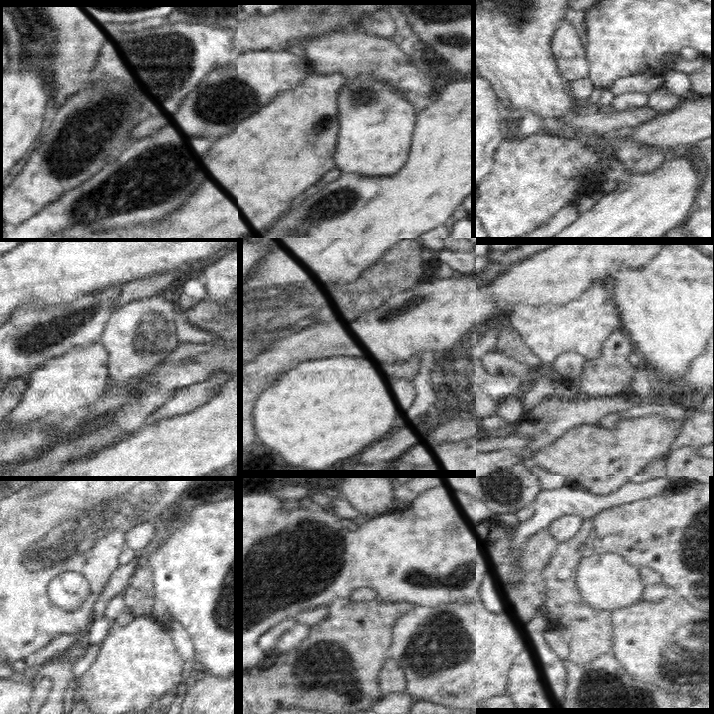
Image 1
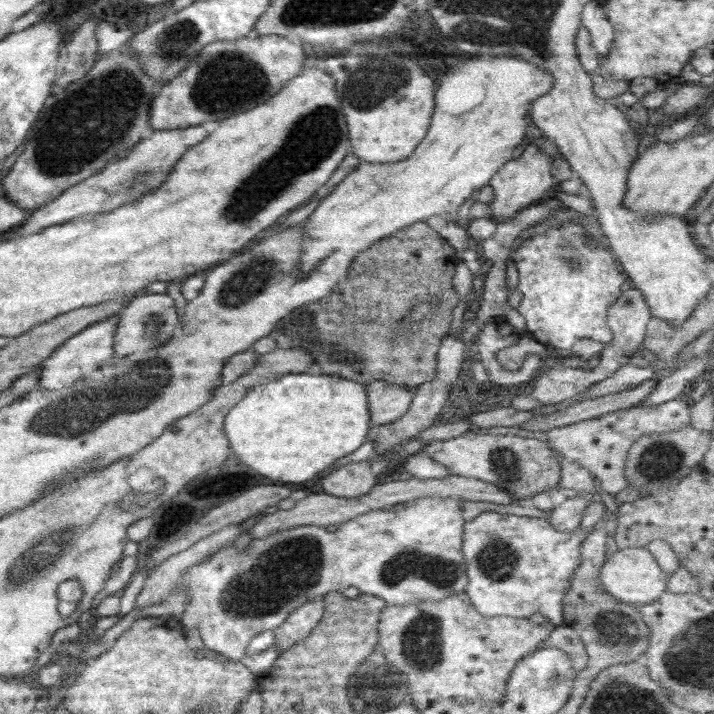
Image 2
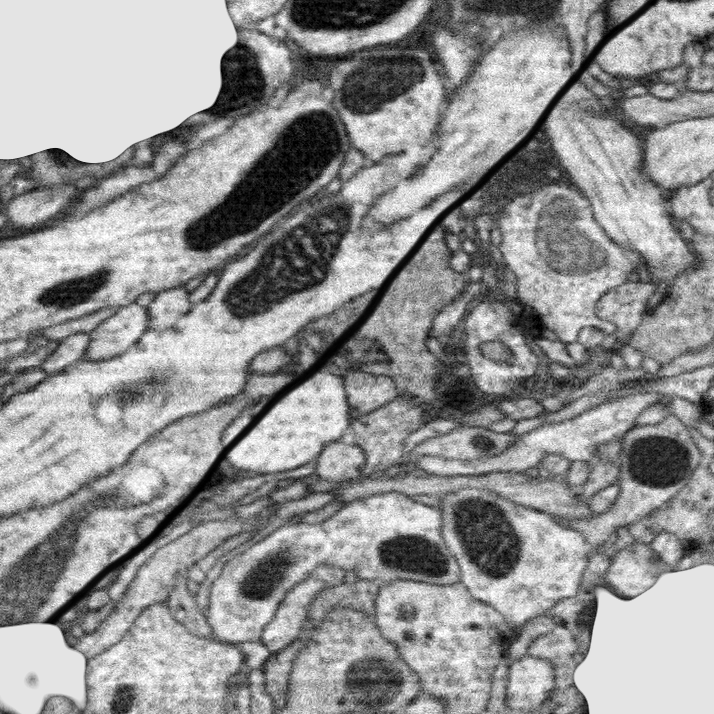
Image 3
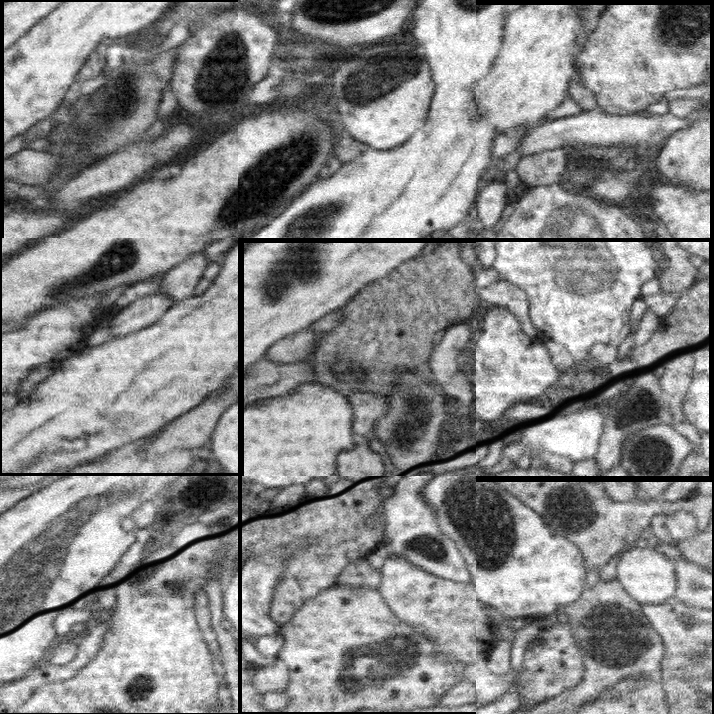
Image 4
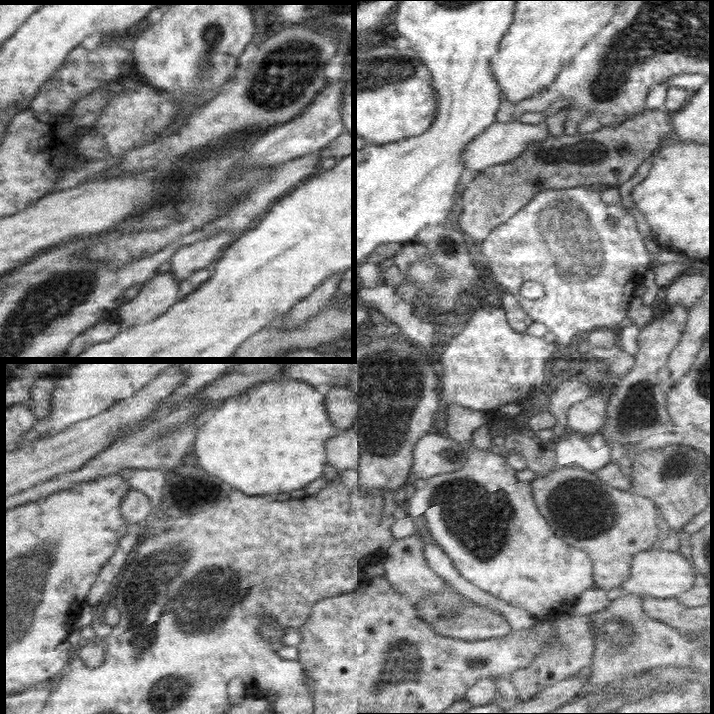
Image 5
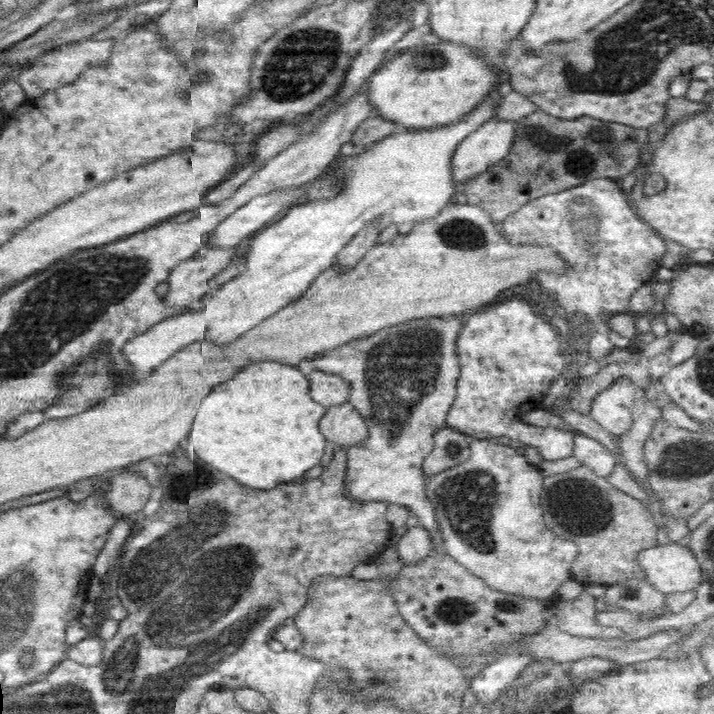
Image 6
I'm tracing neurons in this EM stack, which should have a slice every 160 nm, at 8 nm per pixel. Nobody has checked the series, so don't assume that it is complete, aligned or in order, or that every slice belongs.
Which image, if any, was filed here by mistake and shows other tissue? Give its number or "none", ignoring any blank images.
none

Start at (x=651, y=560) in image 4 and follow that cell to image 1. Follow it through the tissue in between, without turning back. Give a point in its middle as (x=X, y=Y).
(x=606, y=581)

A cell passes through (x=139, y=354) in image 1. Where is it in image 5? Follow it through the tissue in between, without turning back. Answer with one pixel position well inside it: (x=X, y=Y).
(x=195, y=258)

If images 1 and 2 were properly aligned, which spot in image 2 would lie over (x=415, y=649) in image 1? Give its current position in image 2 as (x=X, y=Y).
(x=397, y=656)

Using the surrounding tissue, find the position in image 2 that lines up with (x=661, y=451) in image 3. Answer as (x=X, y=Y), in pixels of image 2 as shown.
(x=663, y=453)

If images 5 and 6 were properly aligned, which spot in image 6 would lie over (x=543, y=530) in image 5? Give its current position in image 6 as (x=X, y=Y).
(x=542, y=527)

